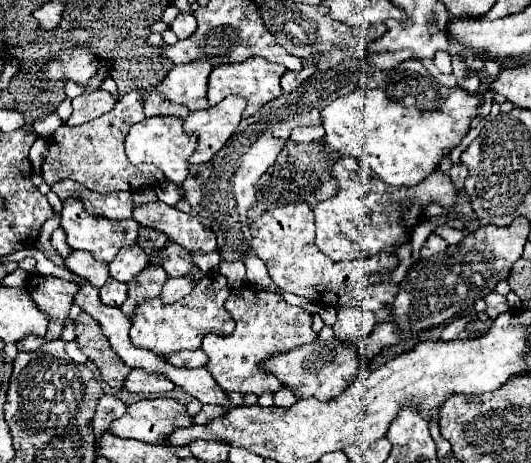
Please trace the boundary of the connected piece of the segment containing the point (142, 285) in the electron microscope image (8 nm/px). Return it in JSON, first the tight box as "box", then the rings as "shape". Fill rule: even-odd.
{"box":[120,267,166,315],"shape":[[[150,267],[150,269],[140,271],[140,275],[128,283],[130,293],[128,293],[126,303],[120,309],[124,313],[130,313],[132,315],[138,303],[142,303],[144,299],[150,299],[150,297],[158,297],[160,295],[164,281],[166,281],[164,271],[160,271],[156,267]]]}

